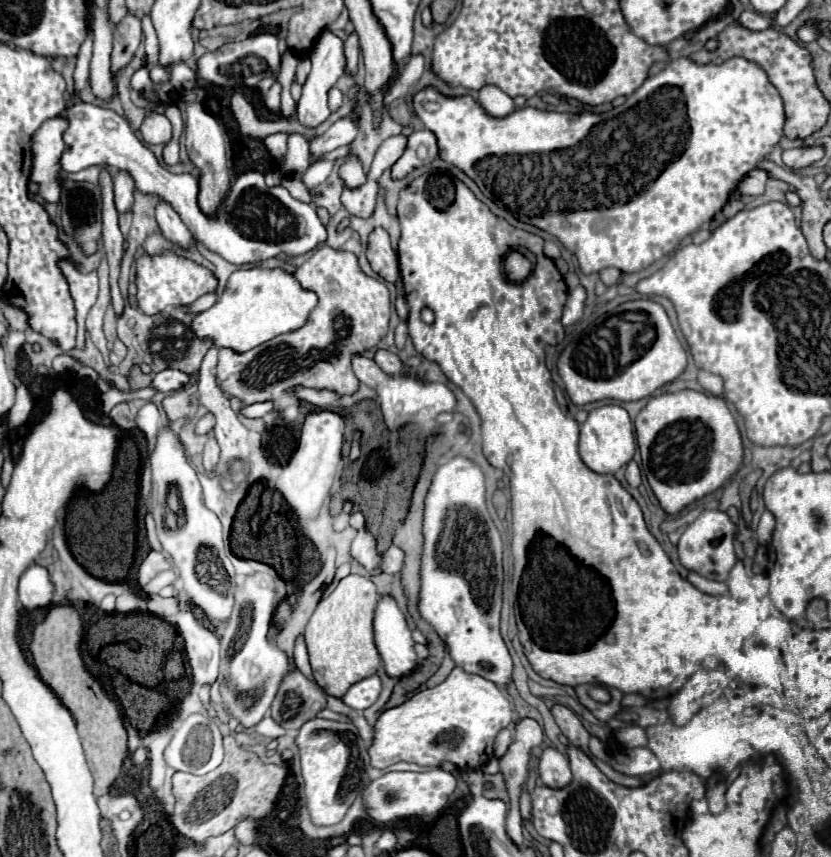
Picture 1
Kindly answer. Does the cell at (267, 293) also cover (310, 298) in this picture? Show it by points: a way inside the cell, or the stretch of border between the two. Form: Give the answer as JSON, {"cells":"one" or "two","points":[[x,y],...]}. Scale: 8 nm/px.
{"cells":"one","points":[[288,298]]}

